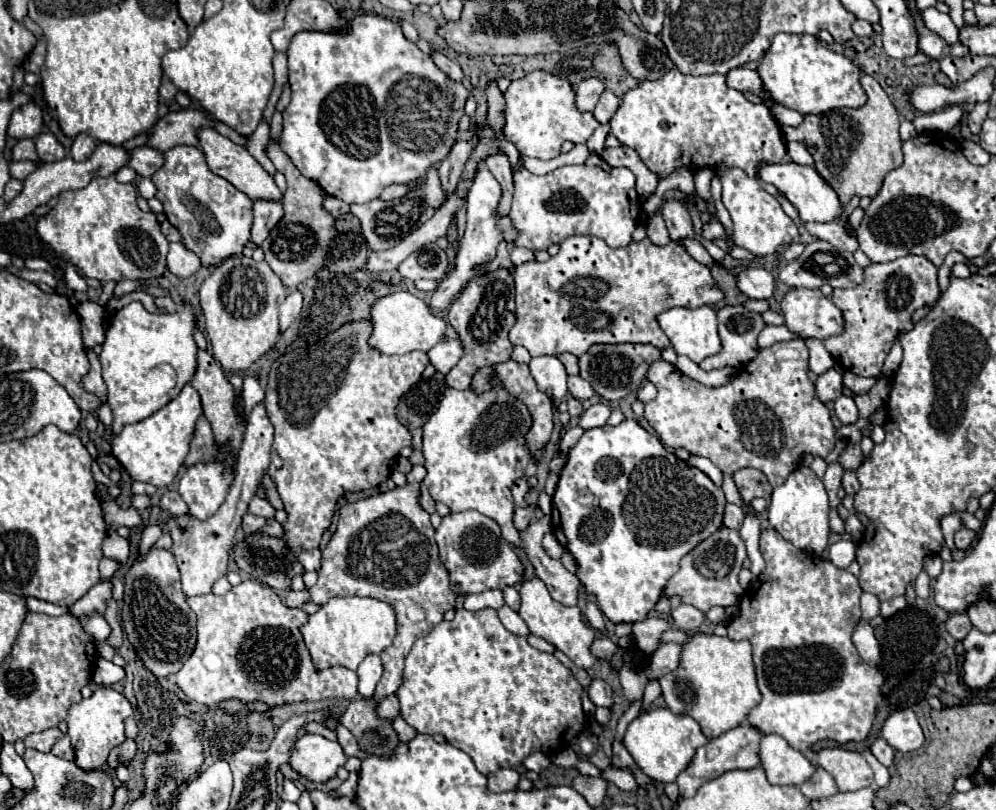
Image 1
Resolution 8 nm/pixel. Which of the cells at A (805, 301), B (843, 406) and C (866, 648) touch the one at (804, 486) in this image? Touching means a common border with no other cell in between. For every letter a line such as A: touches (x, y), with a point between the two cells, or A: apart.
A: apart
B: apart
C: apart

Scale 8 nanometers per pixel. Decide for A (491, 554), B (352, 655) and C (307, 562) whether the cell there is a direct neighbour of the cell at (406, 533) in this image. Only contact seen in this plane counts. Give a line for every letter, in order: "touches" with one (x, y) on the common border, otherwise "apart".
A: touches (443, 564)
B: touches (377, 600)
C: touches (320, 561)

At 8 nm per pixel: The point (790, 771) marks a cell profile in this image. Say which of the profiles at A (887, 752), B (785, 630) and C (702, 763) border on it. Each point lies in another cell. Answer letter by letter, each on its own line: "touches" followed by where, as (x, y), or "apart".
A: apart
B: touches (786, 741)
C: touches (758, 750)

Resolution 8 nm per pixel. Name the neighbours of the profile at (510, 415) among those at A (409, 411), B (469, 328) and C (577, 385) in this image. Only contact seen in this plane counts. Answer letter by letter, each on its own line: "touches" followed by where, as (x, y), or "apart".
A: touches (423, 425)
B: touches (458, 389)
C: apart

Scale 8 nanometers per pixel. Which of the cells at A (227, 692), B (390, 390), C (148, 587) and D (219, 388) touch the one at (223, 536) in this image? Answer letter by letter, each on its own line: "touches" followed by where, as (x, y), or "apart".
A: touches (198, 595)
B: touches (273, 434)
C: touches (179, 572)
D: touches (242, 438)

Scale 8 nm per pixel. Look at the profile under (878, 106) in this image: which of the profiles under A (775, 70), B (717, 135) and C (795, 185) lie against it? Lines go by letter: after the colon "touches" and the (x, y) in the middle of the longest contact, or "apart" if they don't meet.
A: touches (845, 107)
B: touches (782, 134)
C: touches (828, 184)

